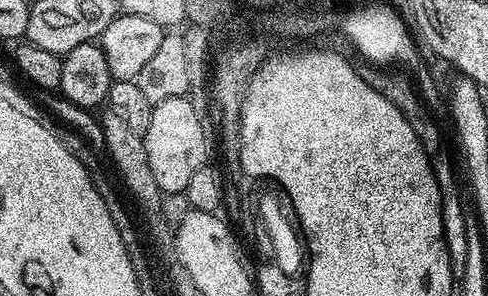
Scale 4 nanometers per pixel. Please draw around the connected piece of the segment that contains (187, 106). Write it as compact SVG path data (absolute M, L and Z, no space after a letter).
M184 97L156 103L151 112L151 124L147 124L143 135L147 148L147 161L151 163L151 173L154 174L155 184L159 184L162 195L185 193L187 184L191 181L191 176L200 166L204 166L210 161L209 142L205 139L205 126L201 123L196 108L189 101L188 97Z

